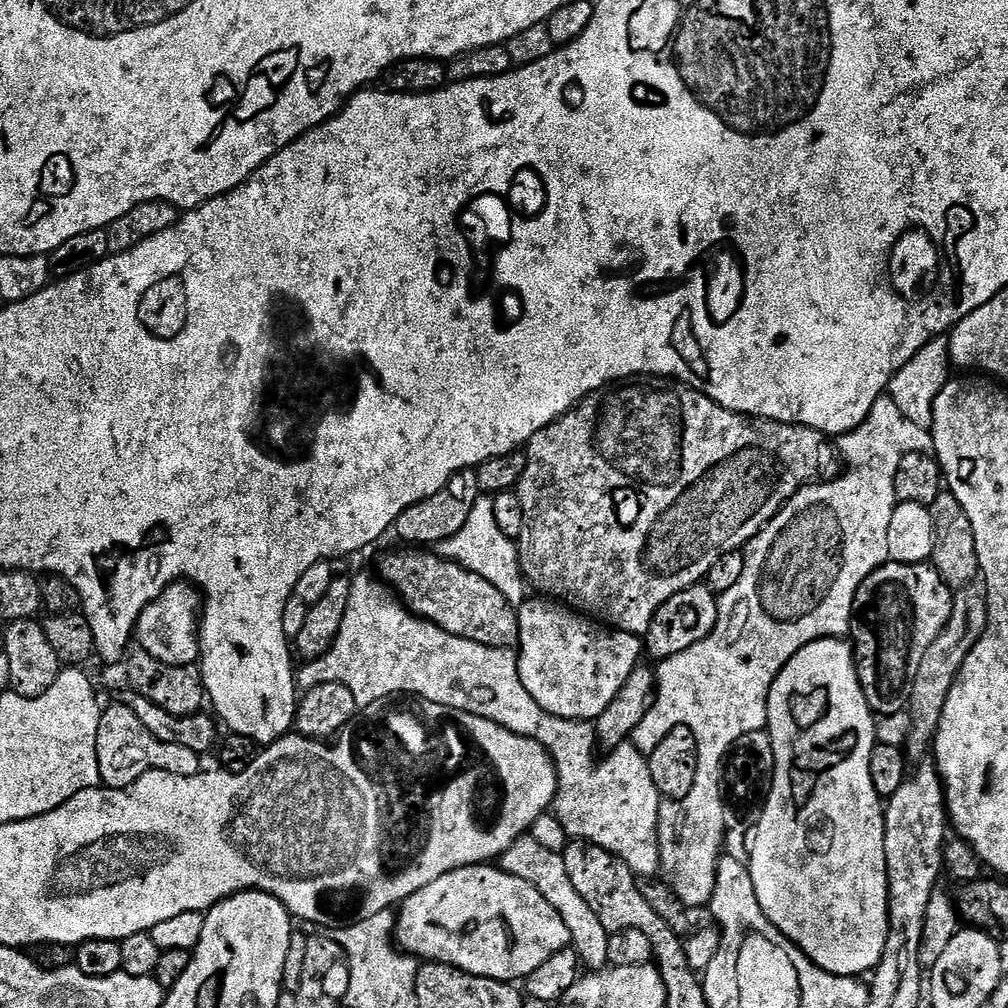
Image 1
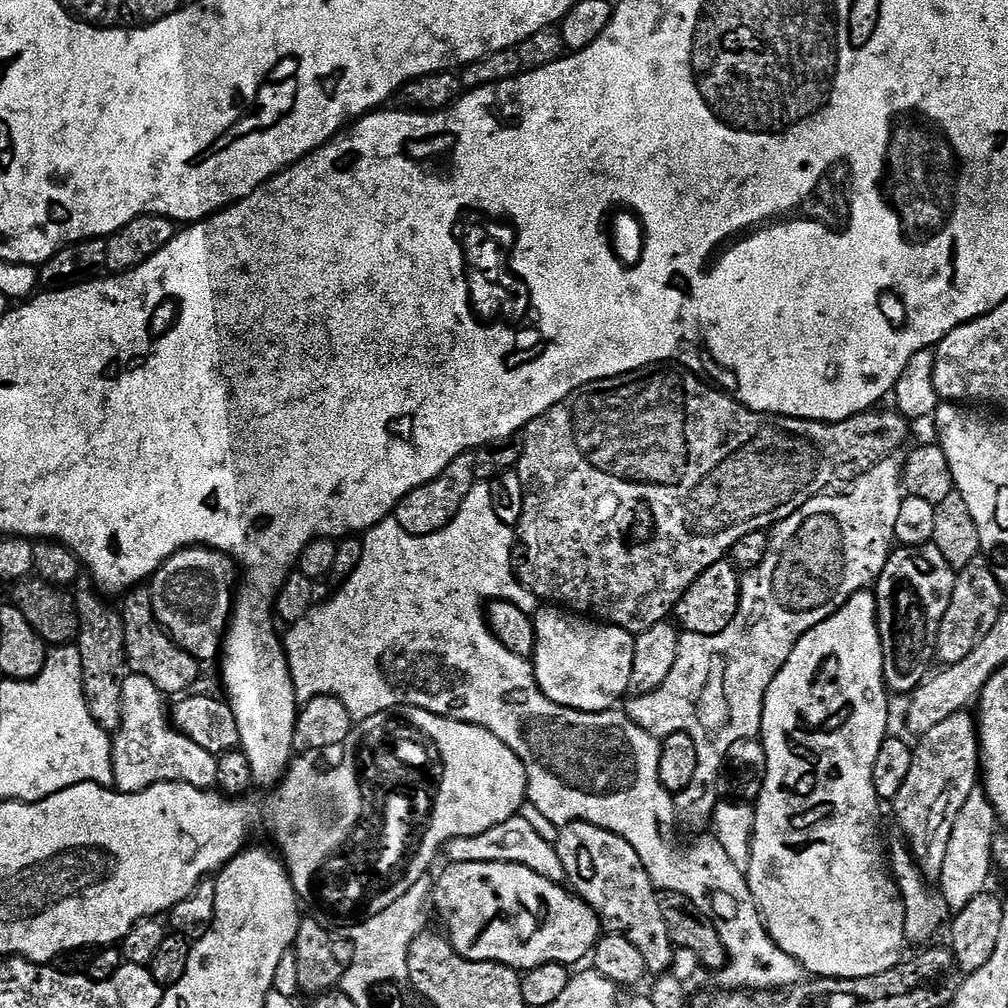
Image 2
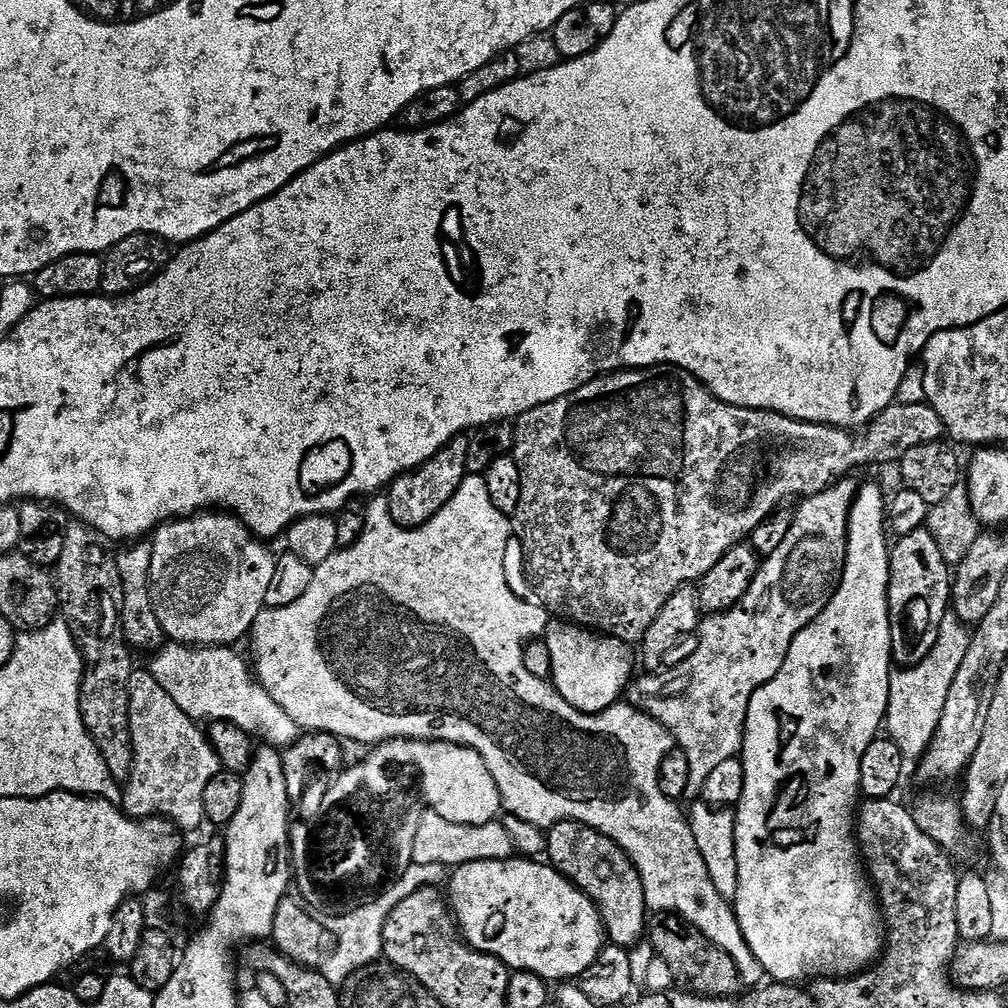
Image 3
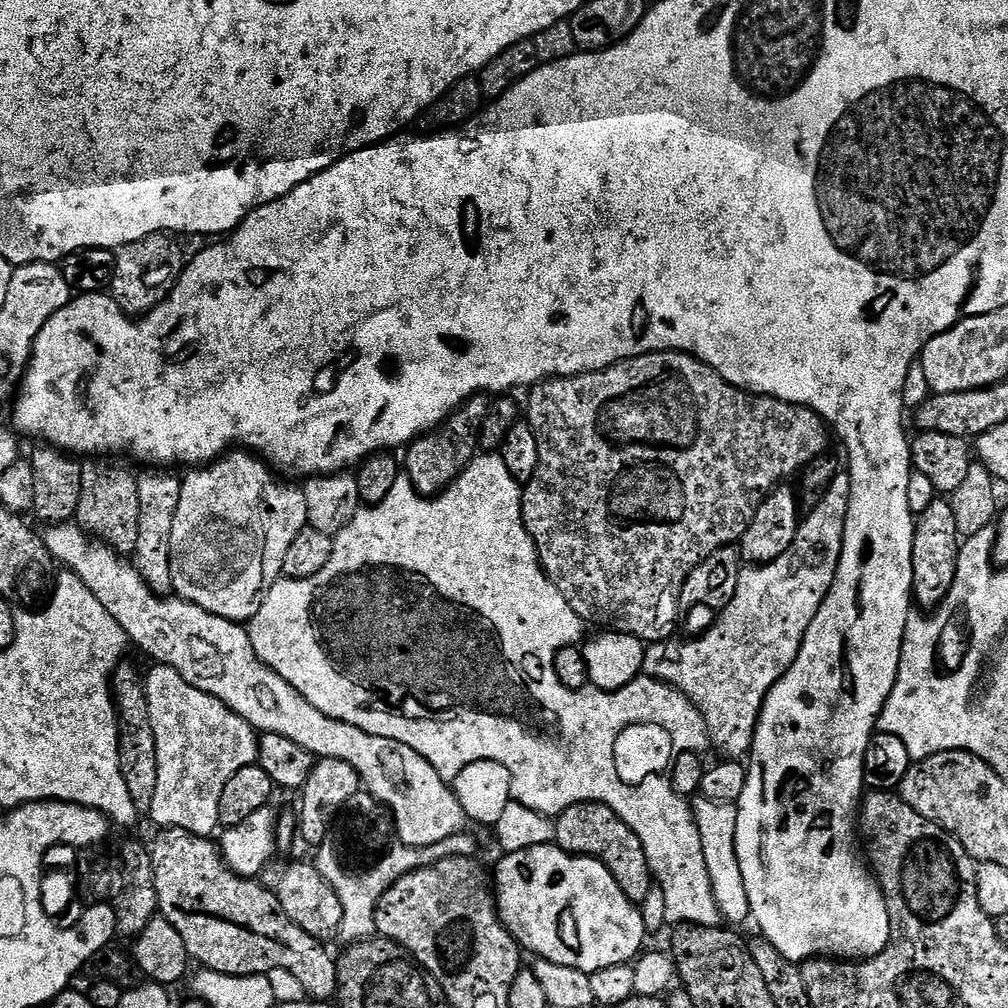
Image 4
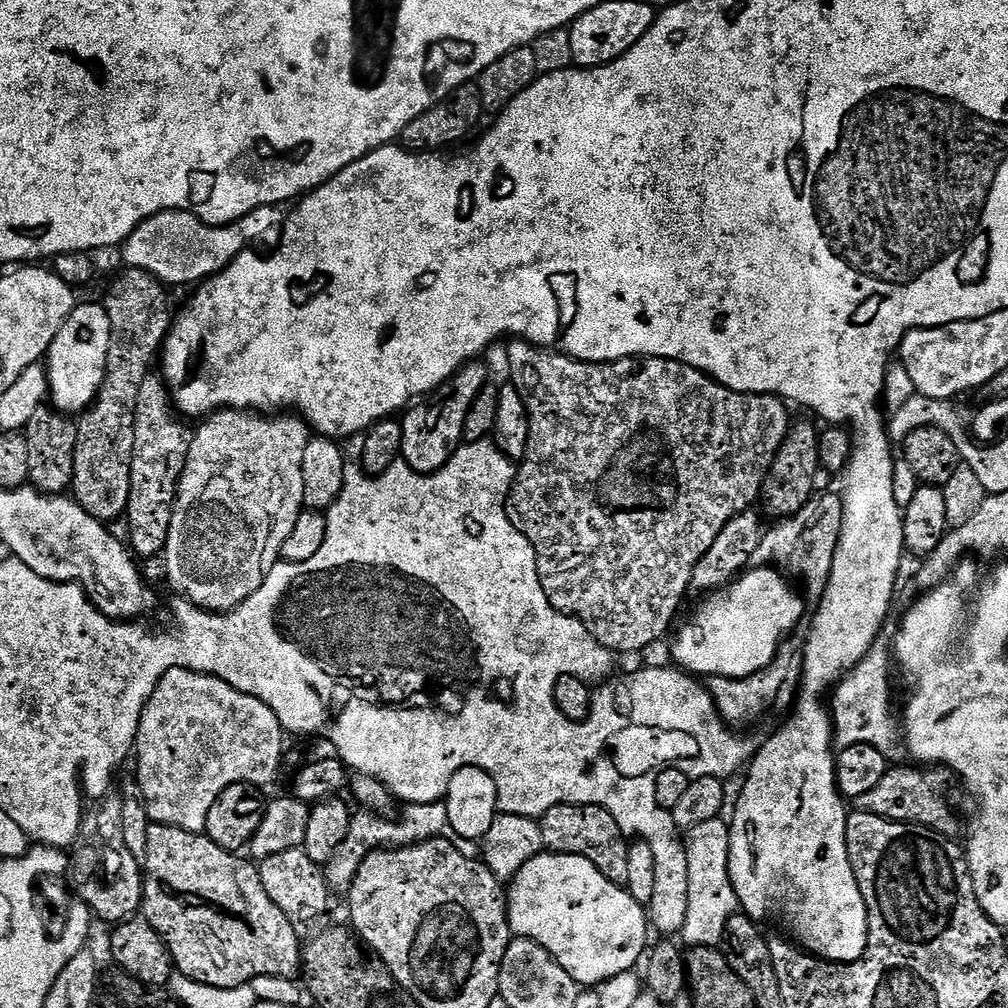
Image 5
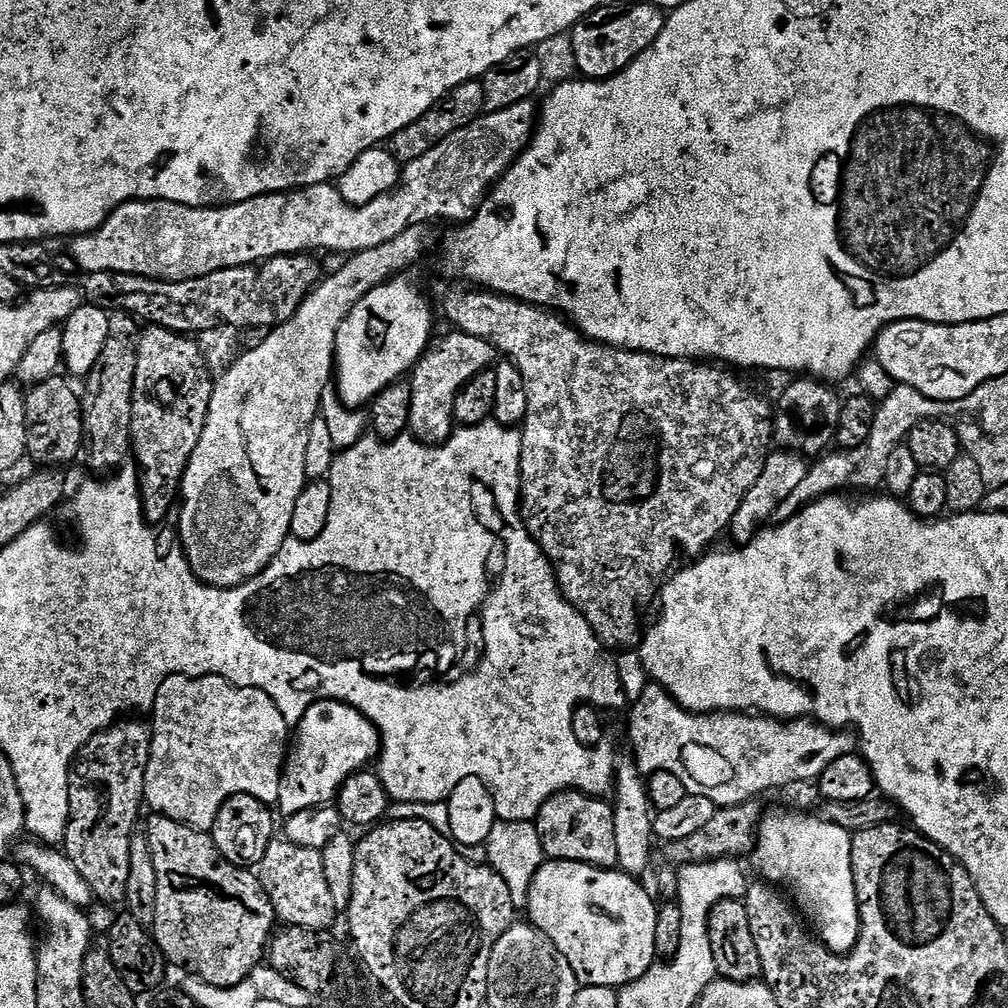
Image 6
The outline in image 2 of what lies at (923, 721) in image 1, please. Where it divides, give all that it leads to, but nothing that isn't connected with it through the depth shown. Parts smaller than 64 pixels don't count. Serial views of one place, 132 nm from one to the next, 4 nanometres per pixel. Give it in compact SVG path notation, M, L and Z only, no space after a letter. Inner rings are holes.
M973 562L956 572L954 590L950 594L950 606L946 606L946 614L940 623L936 635L935 659L940 659L941 665L947 666L962 661L974 646L998 622L1002 611L1002 589L992 573L991 567L984 562Z

